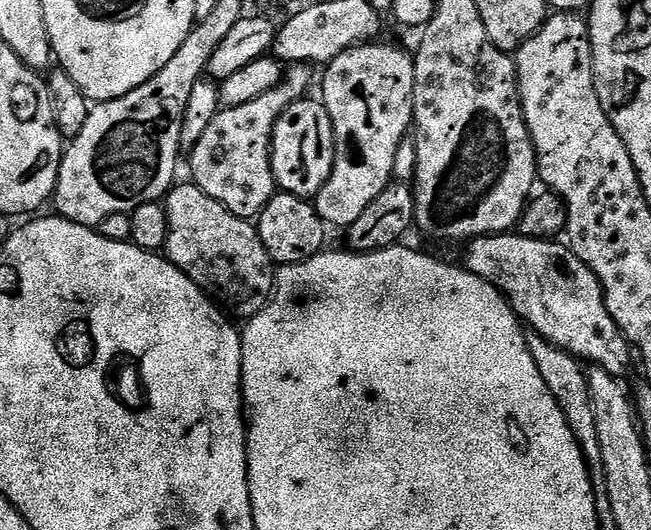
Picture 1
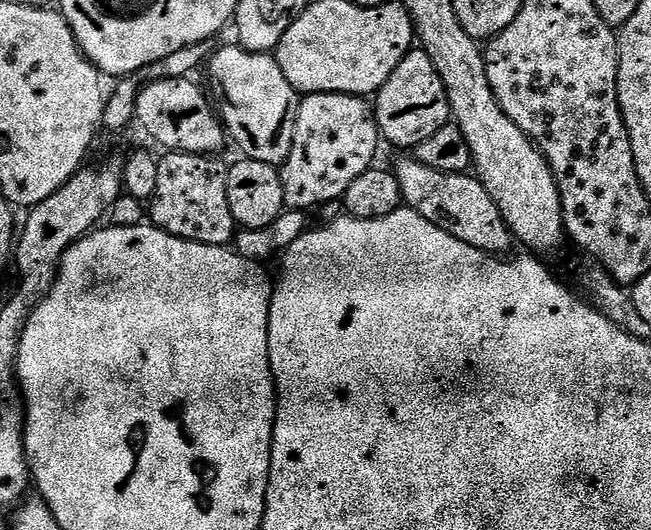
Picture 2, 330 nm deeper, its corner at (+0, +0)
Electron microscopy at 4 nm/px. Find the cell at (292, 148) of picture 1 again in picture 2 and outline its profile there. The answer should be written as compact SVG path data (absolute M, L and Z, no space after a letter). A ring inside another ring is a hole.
M217 47L206 64L206 71L212 75L224 99L222 123L231 143L233 140L247 159L279 166L292 149L301 97L296 88L286 82L286 74L282 74L282 66L278 66L275 55L233 47Z

